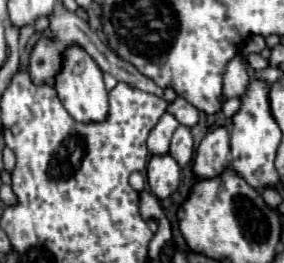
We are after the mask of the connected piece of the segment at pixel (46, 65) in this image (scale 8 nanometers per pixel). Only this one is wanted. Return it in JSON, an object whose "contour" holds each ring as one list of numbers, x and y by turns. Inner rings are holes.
{"contour":[[40,39,30,55,28,71,34,83,50,83,54,85,54,77,62,65,62,45,52,39]]}

